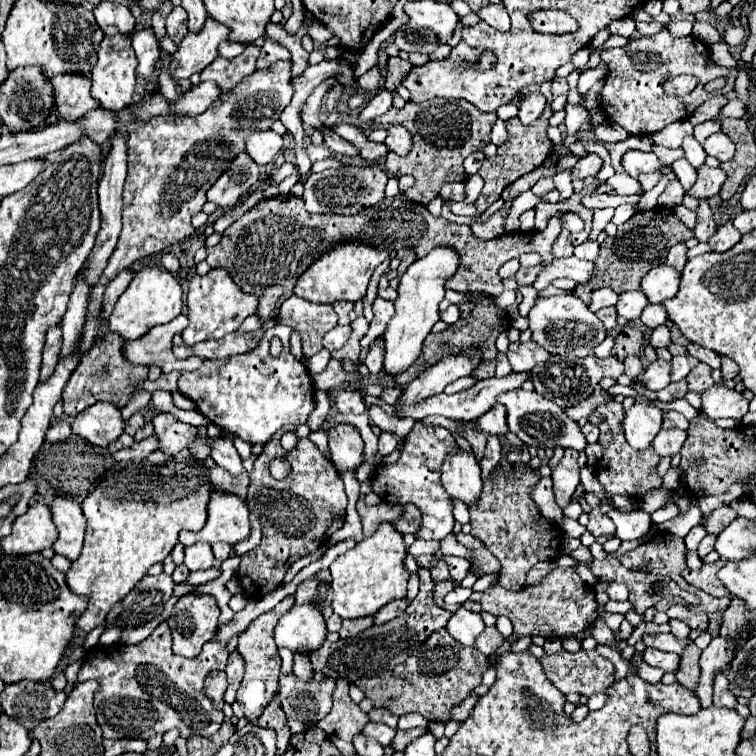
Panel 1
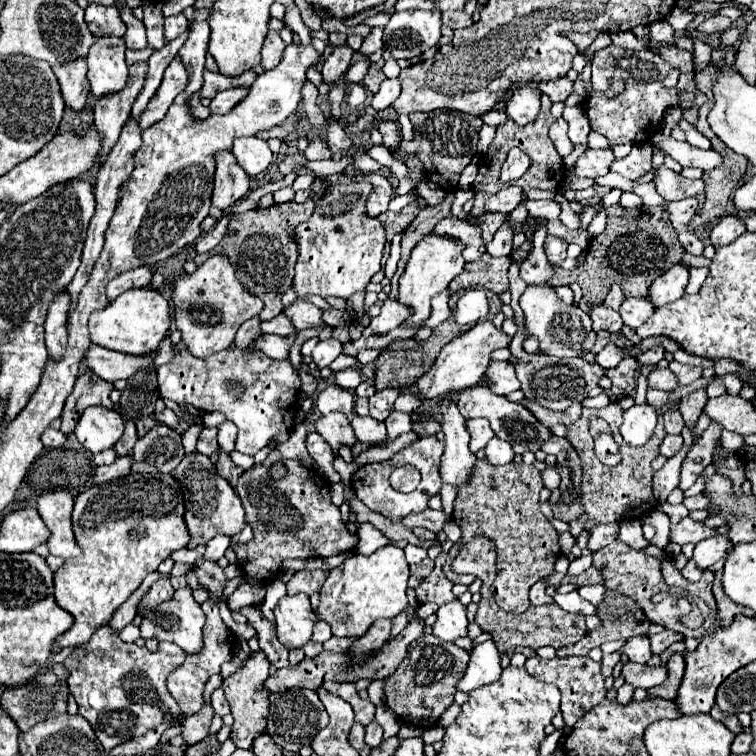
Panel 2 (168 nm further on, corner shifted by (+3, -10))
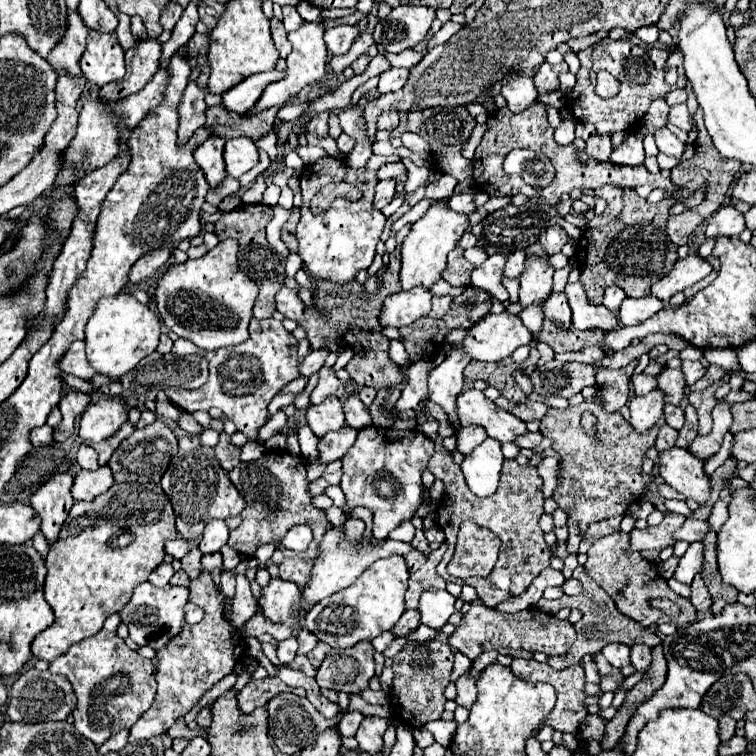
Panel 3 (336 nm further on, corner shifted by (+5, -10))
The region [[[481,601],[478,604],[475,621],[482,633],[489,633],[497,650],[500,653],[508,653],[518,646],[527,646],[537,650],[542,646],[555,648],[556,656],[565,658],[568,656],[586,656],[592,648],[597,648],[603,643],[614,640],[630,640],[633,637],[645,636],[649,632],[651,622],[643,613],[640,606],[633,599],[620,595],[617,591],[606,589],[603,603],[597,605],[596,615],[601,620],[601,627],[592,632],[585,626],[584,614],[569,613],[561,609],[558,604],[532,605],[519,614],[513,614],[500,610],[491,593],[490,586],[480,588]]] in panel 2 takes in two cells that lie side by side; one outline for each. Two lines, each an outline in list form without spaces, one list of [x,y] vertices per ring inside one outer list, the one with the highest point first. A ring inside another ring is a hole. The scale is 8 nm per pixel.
[[[490,586],[480,588],[481,601],[478,604],[475,621],[481,628],[482,633],[489,633],[497,650],[500,653],[508,653],[518,646],[527,646],[532,650],[537,650],[542,646],[550,646],[555,650],[571,647],[577,641],[582,640],[587,635],[584,614],[569,613],[561,609],[558,604],[532,605],[519,614],[513,614],[500,610],[495,602],[495,597],[491,593]]]
[[[608,589],[603,603],[597,605],[596,615],[601,620],[601,627],[589,631],[575,645],[557,649],[557,657],[586,656],[592,648],[597,648],[610,640],[627,641],[633,637],[645,636],[652,624],[636,601]]]

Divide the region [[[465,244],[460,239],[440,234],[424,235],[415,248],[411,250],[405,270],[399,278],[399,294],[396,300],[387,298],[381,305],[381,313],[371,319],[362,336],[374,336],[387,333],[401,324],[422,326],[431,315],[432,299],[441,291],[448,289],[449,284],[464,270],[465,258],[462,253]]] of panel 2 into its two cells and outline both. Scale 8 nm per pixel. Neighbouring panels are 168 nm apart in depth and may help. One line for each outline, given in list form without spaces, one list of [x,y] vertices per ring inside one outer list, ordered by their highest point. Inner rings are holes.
[[[440,234],[424,235],[415,248],[411,250],[405,270],[399,278],[399,294],[396,300],[405,307],[412,308],[411,317],[406,320],[408,325],[422,326],[431,315],[432,299],[441,291],[448,289],[449,284],[464,270],[465,258],[462,253],[465,244],[460,239]]]
[[[391,298],[382,302],[380,310],[381,313],[372,318],[367,328],[363,329],[363,337],[382,335],[401,324],[404,325],[413,313],[412,308],[405,307],[397,300],[391,300]]]

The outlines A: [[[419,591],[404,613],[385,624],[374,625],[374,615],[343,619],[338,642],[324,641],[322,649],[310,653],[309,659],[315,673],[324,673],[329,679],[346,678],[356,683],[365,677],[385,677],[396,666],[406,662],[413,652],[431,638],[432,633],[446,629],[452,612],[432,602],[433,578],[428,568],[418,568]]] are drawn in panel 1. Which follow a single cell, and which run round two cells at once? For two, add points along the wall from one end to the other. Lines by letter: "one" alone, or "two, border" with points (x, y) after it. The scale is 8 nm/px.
A: two, border (373, 625), (366, 627), (355, 635), (341, 638)

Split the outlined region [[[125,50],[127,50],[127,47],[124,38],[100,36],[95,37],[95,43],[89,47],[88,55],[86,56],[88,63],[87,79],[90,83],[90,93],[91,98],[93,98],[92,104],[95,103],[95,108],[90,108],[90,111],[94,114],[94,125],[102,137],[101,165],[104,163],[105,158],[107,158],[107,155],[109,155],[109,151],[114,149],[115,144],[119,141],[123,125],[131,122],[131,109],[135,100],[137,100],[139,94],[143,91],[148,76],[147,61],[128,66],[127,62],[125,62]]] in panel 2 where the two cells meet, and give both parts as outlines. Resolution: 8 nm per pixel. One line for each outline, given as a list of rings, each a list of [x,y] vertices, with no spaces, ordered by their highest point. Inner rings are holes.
[[[116,36],[95,37],[95,43],[89,47],[86,60],[88,63],[87,79],[90,83],[90,93],[93,100],[117,92],[125,87],[128,80],[128,65],[125,62],[127,50],[124,38]]]
[[[147,61],[128,66],[128,80],[125,87],[93,100],[95,108],[90,108],[90,111],[94,114],[94,125],[102,137],[101,165],[109,155],[109,151],[114,149],[119,141],[123,125],[131,122],[131,109],[143,91],[147,76]]]

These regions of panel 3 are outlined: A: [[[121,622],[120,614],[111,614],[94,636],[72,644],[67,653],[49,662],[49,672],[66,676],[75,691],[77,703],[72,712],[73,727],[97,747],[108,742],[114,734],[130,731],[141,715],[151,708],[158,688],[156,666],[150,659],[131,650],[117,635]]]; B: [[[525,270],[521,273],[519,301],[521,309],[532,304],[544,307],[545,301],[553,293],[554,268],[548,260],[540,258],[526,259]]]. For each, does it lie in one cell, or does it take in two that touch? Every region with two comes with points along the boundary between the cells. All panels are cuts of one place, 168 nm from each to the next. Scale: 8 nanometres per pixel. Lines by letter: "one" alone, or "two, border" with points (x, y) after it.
A: one
B: one

